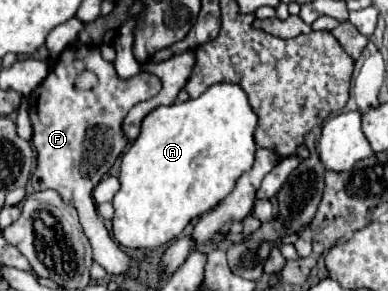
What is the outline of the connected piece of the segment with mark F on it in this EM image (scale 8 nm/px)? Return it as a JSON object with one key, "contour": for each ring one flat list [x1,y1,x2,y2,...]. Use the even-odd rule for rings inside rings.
{"contour":[[75,41,59,55,45,81,29,95,29,117,35,131,31,141,39,151,37,169,31,175,31,185,35,191,55,189,61,195,63,203,77,209,81,227,93,249,93,259,107,273,125,273,129,269,129,255,125,255,121,247,109,237,103,219,95,211,91,193,129,143,127,137,123,137,123,117,133,105,155,97,159,89,161,81,151,73,139,73,131,79,119,79,113,63,107,63,101,57,99,47],[83,69,91,69,99,77,97,87,91,91,73,89,75,77]]}

